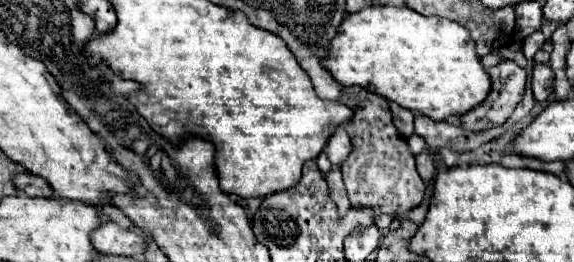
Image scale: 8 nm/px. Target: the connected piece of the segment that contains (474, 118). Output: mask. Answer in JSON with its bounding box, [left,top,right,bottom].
[461,60,527,132]

